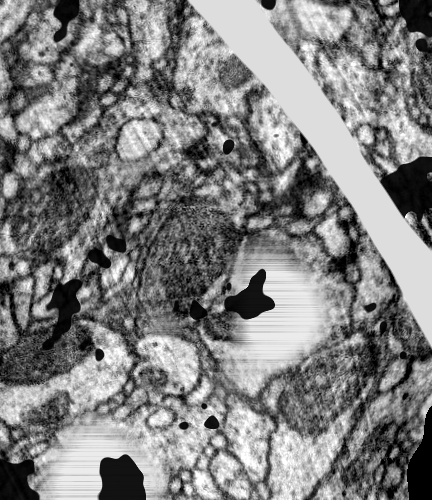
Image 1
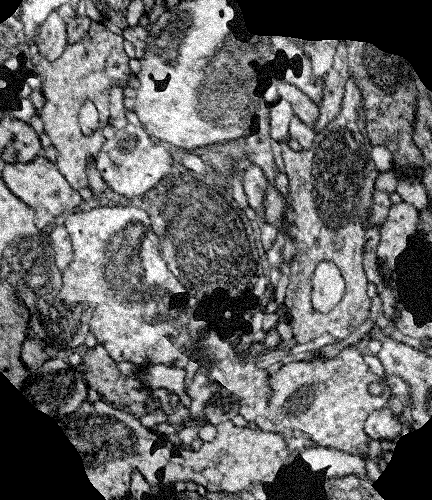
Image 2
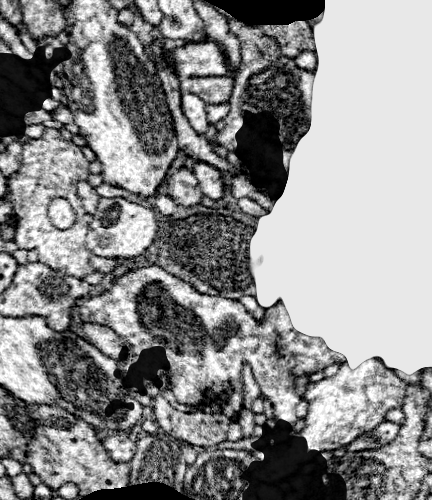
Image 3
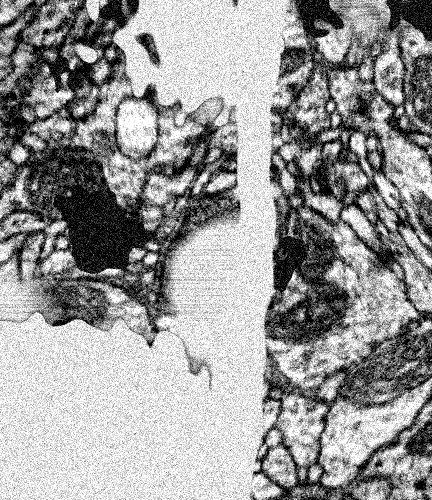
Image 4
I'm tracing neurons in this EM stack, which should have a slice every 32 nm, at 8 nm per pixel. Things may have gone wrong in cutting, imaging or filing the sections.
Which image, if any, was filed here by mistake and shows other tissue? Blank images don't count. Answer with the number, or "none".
none

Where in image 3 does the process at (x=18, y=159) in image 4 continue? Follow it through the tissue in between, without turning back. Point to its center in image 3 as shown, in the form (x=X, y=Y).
(x=307, y=61)

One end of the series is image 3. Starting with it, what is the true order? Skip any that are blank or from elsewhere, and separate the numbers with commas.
3, 2, 1, 4

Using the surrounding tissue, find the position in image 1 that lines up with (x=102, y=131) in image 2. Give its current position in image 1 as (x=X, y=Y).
(x=160, y=401)

